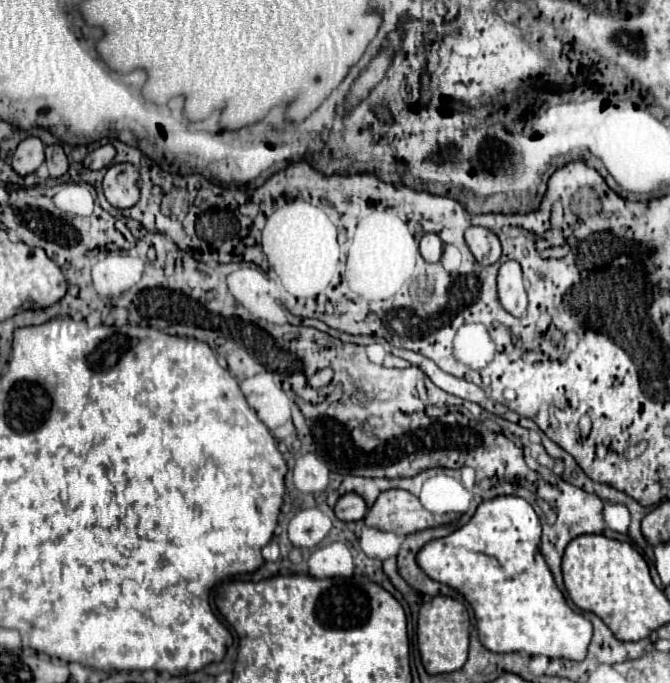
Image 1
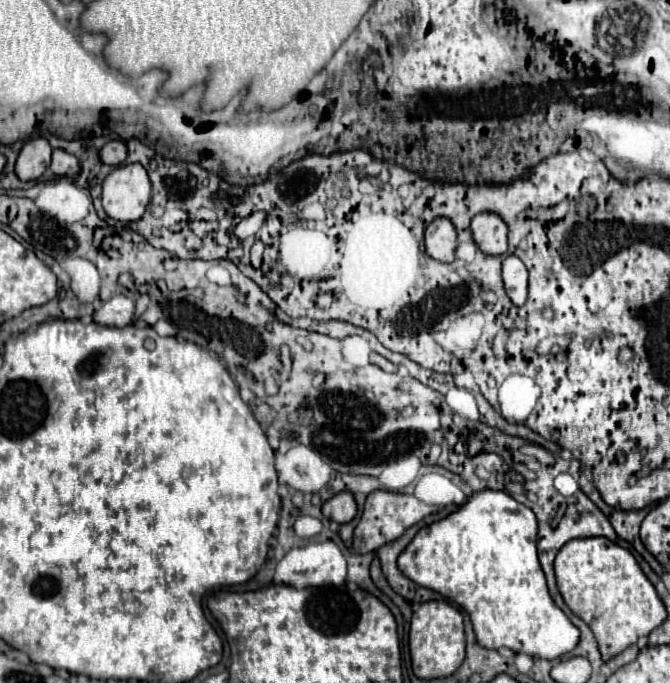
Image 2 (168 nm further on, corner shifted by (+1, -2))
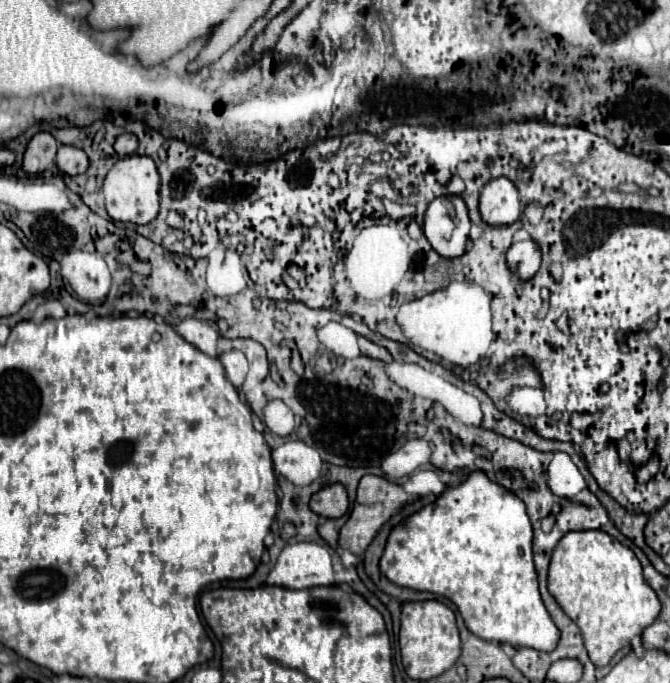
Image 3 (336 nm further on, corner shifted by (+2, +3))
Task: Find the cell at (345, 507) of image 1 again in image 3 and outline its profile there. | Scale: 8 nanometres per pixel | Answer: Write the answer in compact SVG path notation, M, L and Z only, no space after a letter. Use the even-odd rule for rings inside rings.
M330 484L310 498L310 508L324 518L340 518L348 510L348 496L342 484Z

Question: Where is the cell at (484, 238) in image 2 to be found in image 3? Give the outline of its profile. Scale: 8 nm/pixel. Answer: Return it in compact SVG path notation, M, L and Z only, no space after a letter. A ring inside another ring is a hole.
M500 176L490 180L480 196L482 220L492 226L512 224L522 218L522 204L512 180Z

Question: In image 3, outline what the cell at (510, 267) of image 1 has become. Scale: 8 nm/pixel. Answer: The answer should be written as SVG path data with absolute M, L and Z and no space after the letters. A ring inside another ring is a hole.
M532 238L518 242L518 244L512 244L508 250L508 266L522 280L532 278L538 272L540 262L542 262L540 246Z

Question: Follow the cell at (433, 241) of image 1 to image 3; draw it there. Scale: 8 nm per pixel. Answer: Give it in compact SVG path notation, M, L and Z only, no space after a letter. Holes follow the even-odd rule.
M438 196L430 202L424 216L424 234L432 248L444 258L456 258L466 252L470 216L460 196Z

